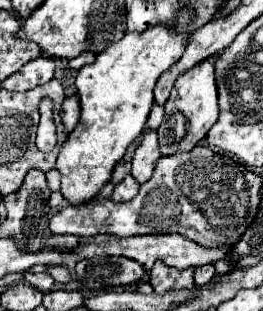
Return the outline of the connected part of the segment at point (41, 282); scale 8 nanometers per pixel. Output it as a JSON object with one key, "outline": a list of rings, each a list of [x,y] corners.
{"outline":[[[26,273],[24,281],[26,281],[26,283],[30,283],[32,287],[40,289],[42,293],[52,291],[52,287],[54,287],[54,279],[52,279],[48,273]]]}

